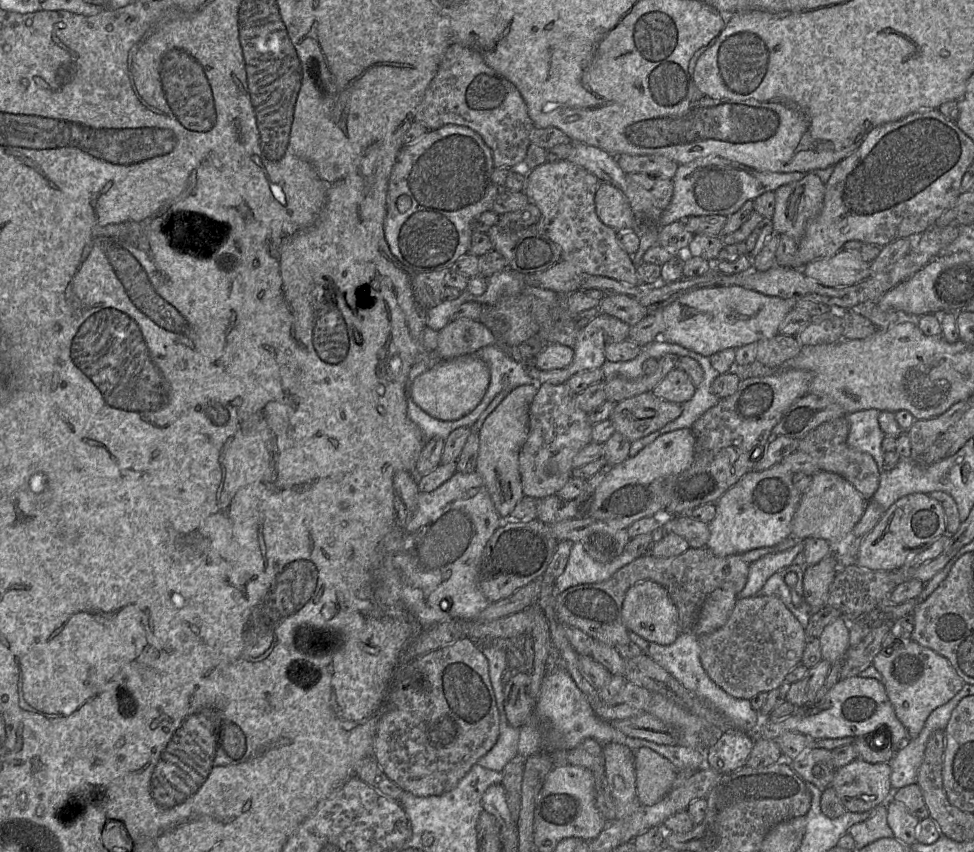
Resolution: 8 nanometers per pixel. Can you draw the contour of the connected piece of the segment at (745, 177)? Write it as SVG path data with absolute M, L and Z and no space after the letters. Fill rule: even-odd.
M707 156L678 166L673 178L673 196L661 216L661 227L675 221L685 221L691 216L723 215L731 216L748 200L754 200L767 191L775 191L780 186L802 179L807 173L801 171L772 172L758 171L749 166L719 156Z

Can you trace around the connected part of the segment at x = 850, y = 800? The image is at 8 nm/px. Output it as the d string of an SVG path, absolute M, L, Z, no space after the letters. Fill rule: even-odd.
M855 759L836 771L833 787L845 809L863 813L879 805L887 805L894 791L888 763L872 764Z

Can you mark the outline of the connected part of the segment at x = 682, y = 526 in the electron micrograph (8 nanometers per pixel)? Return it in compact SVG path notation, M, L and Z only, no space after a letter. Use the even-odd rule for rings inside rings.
M689 515L674 516L662 528L664 533L681 536L693 548L705 547L710 537L709 524L697 521Z

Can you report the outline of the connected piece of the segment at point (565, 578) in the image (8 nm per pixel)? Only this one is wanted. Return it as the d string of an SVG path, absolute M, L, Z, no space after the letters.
M573 543L565 570L556 580L556 594L580 584L604 582L638 557L637 553L624 548L612 561L602 563L590 557L581 543Z

